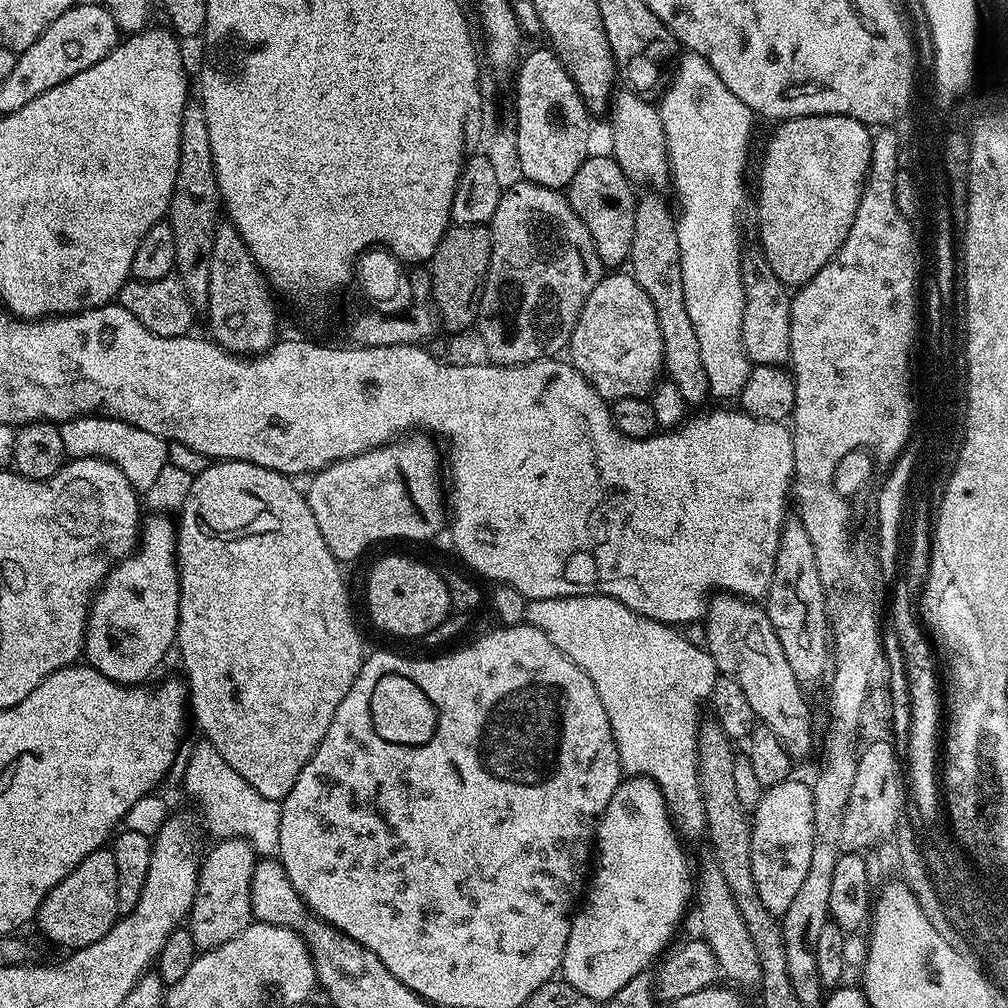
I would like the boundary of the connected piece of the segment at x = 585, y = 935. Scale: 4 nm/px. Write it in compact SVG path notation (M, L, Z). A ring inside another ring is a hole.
M643 774L621 779L596 826L594 848L598 860L600 856L600 865L597 868L595 865L586 895L573 915L570 938L560 963L562 978L574 986L574 990L582 990L586 998L607 1002L630 978L649 971L665 955L664 947L675 938L680 919L694 896L694 876L688 873L688 856L680 843L681 837L672 827L672 818L658 785Z

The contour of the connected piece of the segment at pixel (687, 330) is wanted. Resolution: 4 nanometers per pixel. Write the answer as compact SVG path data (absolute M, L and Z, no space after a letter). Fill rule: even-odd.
M644 190L636 197L634 242L628 255L632 264L630 275L638 282L638 286L642 286L642 290L646 290L650 302L654 302L658 328L662 330L664 372L667 379L678 386L678 394L682 394L689 406L700 406L696 404L710 396L705 363L702 362L701 344L694 334L693 323L686 312L685 296L682 294L682 262L674 208L660 196L663 195L659 191Z

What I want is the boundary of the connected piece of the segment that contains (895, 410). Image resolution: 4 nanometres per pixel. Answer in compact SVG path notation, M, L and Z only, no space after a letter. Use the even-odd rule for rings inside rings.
M888 126L881 127L872 137L872 161L868 167L868 179L864 181L864 193L858 202L858 214L854 214L854 226L850 226L850 234L842 242L833 258L810 282L799 285L792 296L792 309L790 310L790 371L796 381L796 408L790 417L791 427L800 424L804 432L820 432L820 444L828 444L828 452L844 452L848 448L853 452L856 448L863 448L872 453L877 461L885 466L891 465L903 451L909 441L909 435L914 428L914 417L909 411L908 401L908 357L910 342L912 341L912 289L916 276L915 262L912 261L912 241L908 230L901 227L903 214L898 210L896 201L896 174L901 171L900 140L892 133ZM885 232L894 232L888 239L884 238Z

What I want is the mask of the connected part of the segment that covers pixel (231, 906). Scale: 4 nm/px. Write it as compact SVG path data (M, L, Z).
M242 838L217 839L212 849L203 853L200 861L200 877L190 913L190 931L197 949L217 948L222 942L230 942L246 926L253 923L250 902L250 882L258 853Z

